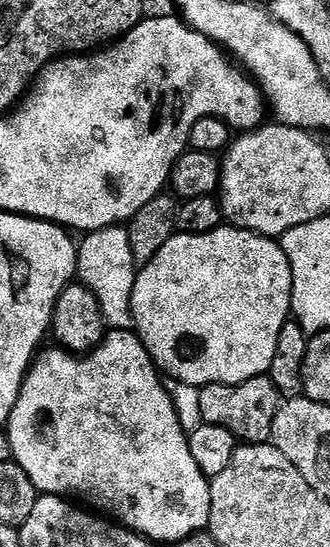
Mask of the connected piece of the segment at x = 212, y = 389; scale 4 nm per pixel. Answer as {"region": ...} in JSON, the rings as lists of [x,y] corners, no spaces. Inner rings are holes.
{"region":[[[269,375],[235,385],[203,385],[200,388],[200,415],[203,425],[226,427],[243,445],[264,445],[270,441],[272,423],[276,423],[278,407],[283,401]]]}

